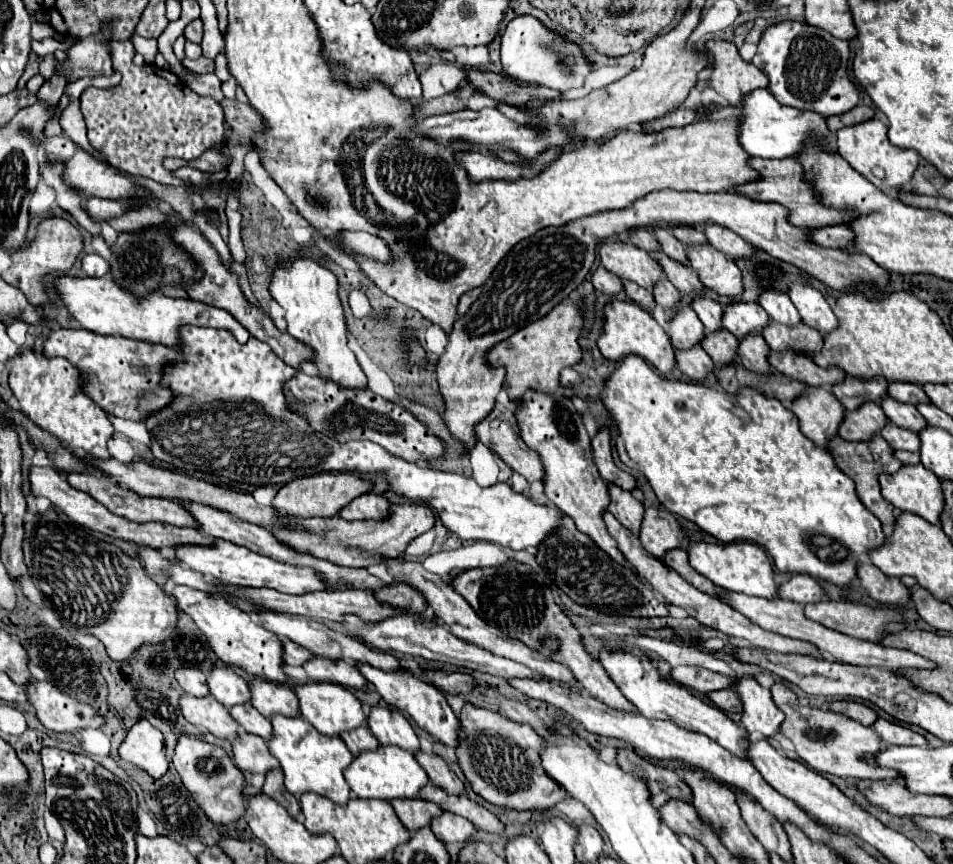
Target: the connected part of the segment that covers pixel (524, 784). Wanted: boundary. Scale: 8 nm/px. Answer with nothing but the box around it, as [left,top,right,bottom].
[456,703,566,811]

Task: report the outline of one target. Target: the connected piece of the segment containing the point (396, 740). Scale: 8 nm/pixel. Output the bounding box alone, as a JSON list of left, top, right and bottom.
[368,707,418,751]

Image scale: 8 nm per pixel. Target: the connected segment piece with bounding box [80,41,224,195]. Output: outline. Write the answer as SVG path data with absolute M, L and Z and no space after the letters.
M112 41L112 63L122 73L122 81L110 89L88 87L82 97L82 113L88 127L90 145L102 153L104 161L128 175L154 179L162 185L182 187L188 193L200 193L200 187L184 183L162 167L164 157L196 159L208 149L222 149L224 115L212 97L202 97L184 85L172 71L156 65L136 67L132 63L134 47L130 41Z

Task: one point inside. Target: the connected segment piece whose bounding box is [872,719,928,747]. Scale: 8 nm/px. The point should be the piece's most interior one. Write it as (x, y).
(891, 733)

